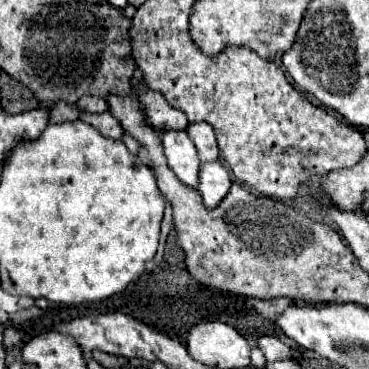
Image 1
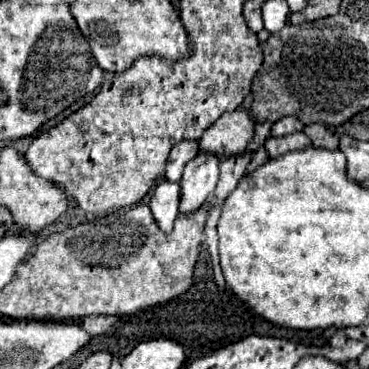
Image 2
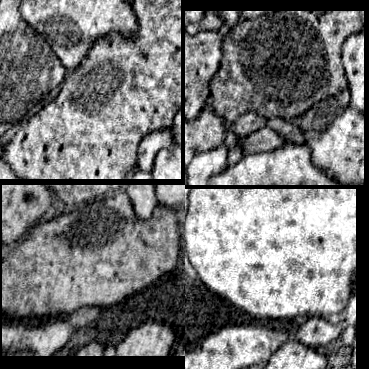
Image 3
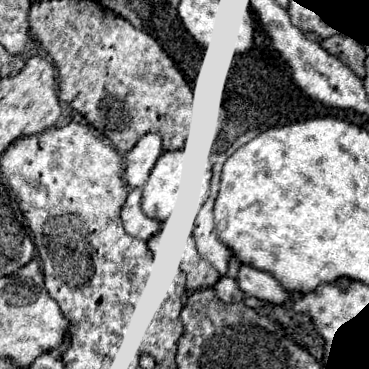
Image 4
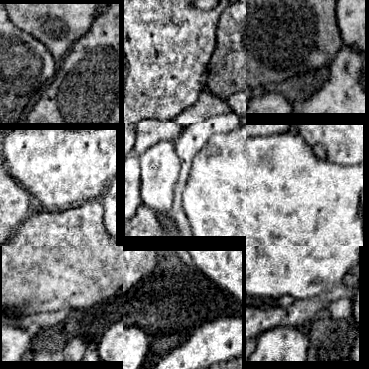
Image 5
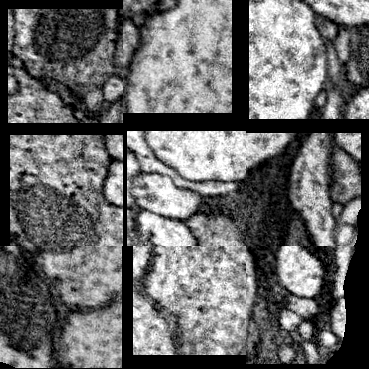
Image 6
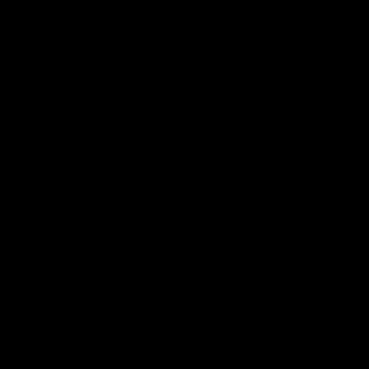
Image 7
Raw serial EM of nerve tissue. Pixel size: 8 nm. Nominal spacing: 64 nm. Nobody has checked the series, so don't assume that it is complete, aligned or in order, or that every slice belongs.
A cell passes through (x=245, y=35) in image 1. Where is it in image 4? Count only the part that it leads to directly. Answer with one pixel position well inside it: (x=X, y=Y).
(x=15, y=318)

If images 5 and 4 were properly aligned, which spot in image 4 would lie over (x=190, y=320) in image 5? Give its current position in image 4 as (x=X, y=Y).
(x=280, y=80)

